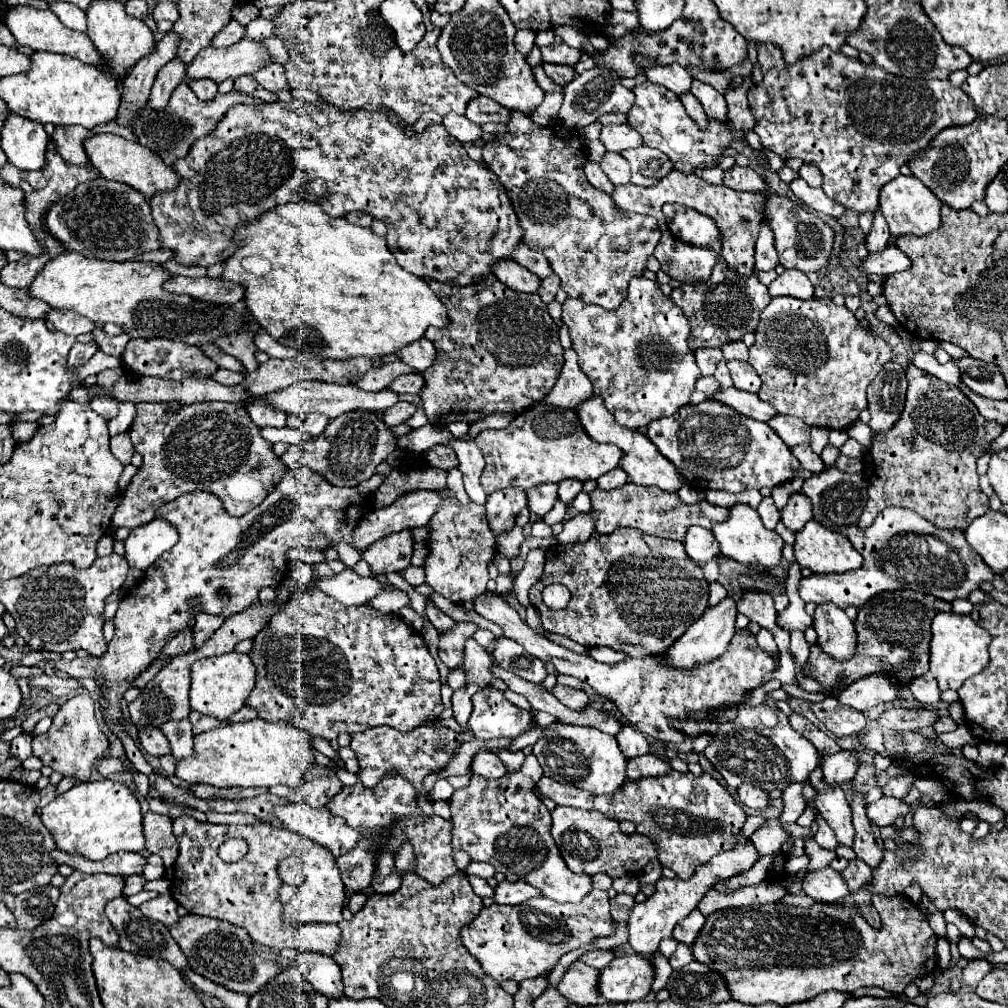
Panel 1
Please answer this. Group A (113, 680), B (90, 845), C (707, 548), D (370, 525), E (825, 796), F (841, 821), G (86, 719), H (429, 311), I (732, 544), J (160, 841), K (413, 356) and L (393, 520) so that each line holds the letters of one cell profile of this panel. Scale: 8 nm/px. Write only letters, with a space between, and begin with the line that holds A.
A
B
C
D L
E F
G
H
I
J
K

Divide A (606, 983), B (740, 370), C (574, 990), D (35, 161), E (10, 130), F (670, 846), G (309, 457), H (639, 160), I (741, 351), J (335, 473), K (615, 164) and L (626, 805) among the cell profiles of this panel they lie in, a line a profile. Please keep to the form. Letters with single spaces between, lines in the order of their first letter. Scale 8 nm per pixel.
A
B
C
D E
F L
G J
H
I
K

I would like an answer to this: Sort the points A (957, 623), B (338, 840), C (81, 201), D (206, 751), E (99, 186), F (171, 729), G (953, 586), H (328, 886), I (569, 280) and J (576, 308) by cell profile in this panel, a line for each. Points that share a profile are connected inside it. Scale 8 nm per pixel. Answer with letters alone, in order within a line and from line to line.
A
B
C E
D
F
G
H
I
J

